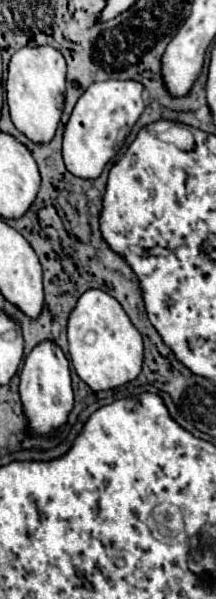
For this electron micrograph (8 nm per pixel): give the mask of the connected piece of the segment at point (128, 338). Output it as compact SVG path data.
M88 289L68 317L68 351L78 377L94 391L106 391L138 377L142 369L142 335L122 305L102 289Z

